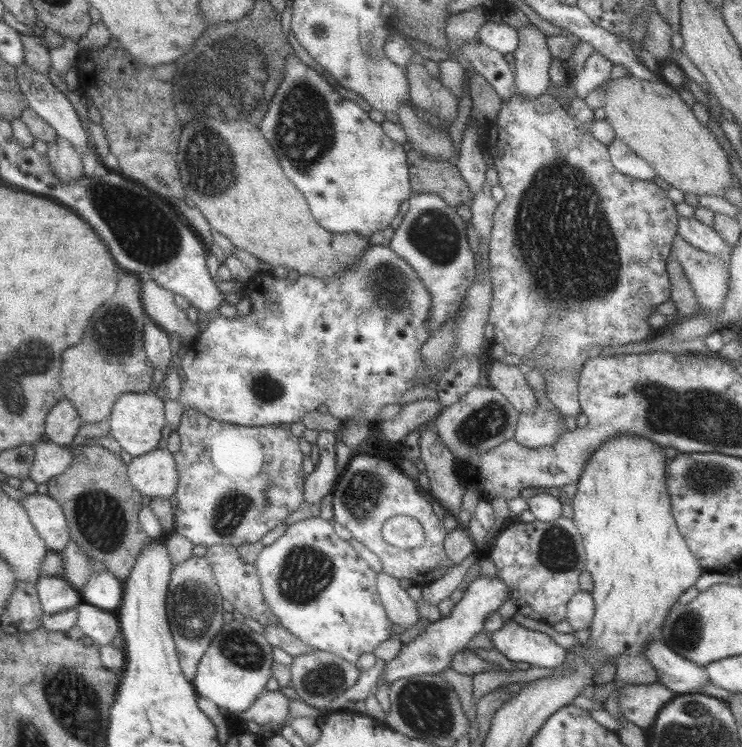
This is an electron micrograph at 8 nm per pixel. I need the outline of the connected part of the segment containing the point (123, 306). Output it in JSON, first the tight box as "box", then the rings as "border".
{"box":[60,271,154,424],"border":[[[123,271],[117,277],[115,294],[89,318],[81,344],[61,354],[60,390],[75,406],[83,424],[106,420],[121,393],[151,390],[154,368],[143,350],[143,324],[147,316],[141,304],[140,287],[141,282],[133,274]]]}

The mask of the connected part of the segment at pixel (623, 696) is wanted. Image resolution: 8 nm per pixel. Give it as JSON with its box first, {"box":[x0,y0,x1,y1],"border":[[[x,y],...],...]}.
{"box":[617,684,675,730],"border":[[[625,684],[617,690],[617,708],[625,720],[649,730],[659,710],[675,696],[669,688],[651,684]]]}

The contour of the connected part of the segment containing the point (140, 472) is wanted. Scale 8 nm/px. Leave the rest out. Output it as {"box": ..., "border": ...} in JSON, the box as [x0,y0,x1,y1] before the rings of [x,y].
{"box":[126,449,178,498],"border":[[[155,449],[132,457],[126,465],[131,486],[150,498],[169,498],[178,482],[174,454],[167,449]]]}

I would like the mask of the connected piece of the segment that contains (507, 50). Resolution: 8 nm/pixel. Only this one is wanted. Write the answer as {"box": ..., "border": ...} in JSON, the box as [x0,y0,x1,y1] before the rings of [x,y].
{"box":[479,21,519,57],"border":[[[487,21],[481,28],[479,28],[479,40],[481,44],[499,54],[503,54],[504,57],[508,57],[512,53],[519,39],[517,38],[517,30],[503,22]]]}

